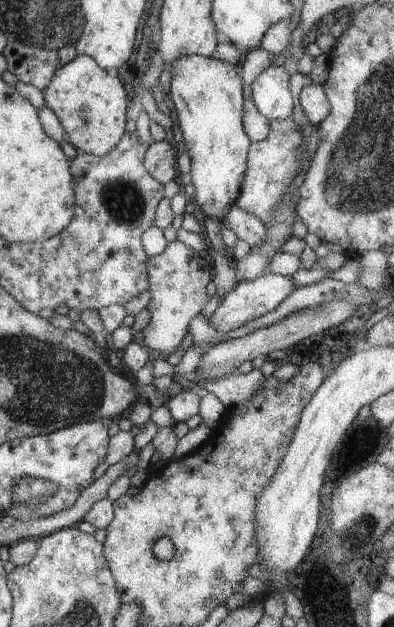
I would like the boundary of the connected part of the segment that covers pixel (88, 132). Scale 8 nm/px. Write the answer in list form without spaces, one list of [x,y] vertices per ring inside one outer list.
[[[77,56],[60,67],[43,90],[47,107],[57,115],[68,141],[79,152],[107,155],[127,133],[127,94],[119,77],[107,71],[91,56]]]

